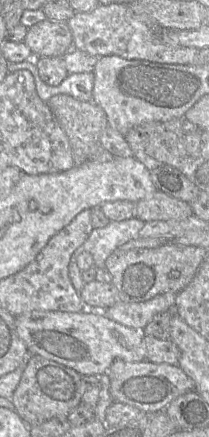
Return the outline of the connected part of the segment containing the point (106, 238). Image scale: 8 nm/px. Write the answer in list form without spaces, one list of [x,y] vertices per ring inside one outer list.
[[[132,217],[131,219],[123,221],[110,221],[110,223],[103,228],[93,229],[85,243],[75,250],[70,261],[76,262],[79,254],[82,252],[88,252],[93,257],[93,267],[96,269],[103,269],[106,259],[114,252],[114,250],[131,240],[139,238],[139,231],[143,228],[144,224],[145,222],[142,220]]]

